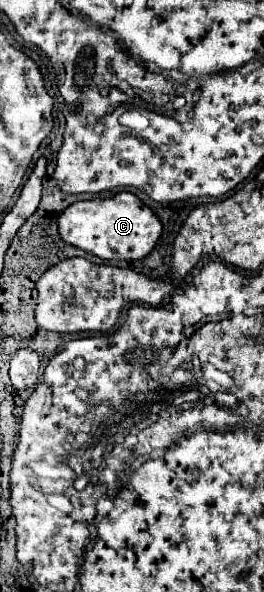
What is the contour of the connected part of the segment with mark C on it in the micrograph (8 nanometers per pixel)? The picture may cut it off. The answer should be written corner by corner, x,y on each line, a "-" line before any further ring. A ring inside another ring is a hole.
122,191
108,199
90,199
70,205
58,217
60,237
100,259
144,259
162,235
162,223
156,213
144,205
134,193

